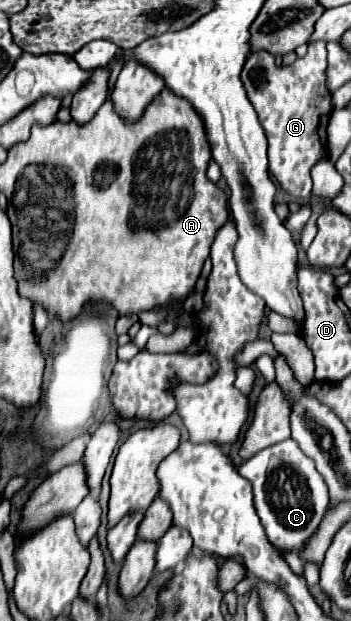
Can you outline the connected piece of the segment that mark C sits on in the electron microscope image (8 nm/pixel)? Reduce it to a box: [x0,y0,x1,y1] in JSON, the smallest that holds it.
[235,440,328,550]

